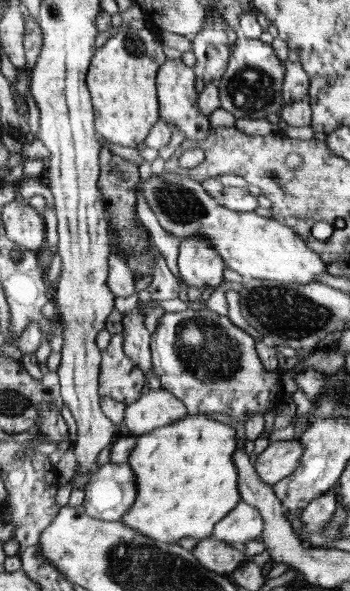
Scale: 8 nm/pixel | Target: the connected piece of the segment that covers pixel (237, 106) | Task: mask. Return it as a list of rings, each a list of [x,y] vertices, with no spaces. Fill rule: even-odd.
[[[241,35],[237,38],[232,58],[229,62],[229,69],[218,81],[221,107],[231,112],[235,118],[247,118],[250,120],[266,119],[268,114],[277,113],[285,102],[283,101],[283,82],[285,81],[285,64],[280,61],[271,45],[264,44],[259,39],[250,39]]]

